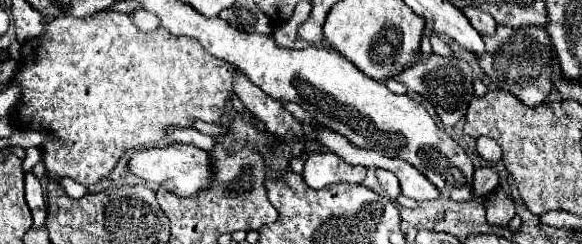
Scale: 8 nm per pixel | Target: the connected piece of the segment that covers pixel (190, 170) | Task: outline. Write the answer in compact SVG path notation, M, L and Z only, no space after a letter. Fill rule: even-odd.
M175 143L169 147L161 149L141 149L135 151L129 159L127 165L137 177L157 183L165 187L171 193L177 193L181 197L193 197L203 189L209 189L213 183L213 165L211 165L211 155L205 149L199 149L195 145L185 145L185 143Z

